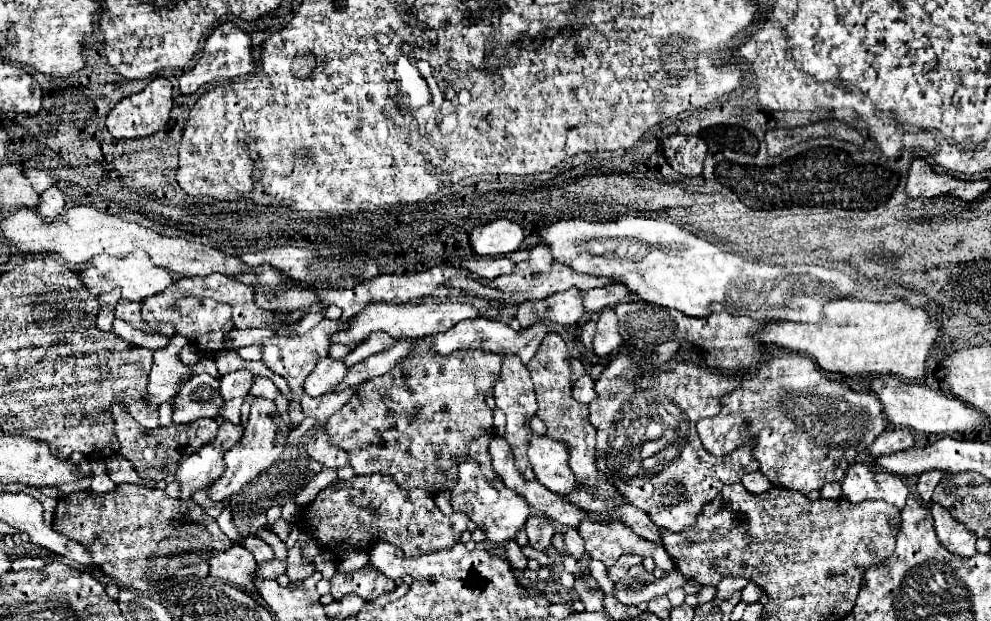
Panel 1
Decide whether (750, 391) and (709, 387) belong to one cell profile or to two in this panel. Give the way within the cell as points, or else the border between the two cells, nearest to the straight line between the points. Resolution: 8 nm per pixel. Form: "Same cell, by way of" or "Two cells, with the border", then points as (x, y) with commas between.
Two cells, with the border (739, 376), (742, 379), (742, 385), (721, 398), (721, 412), (715, 417), (704, 417), (704, 419), (700, 419), (697, 422), (696, 429), (701, 441)

